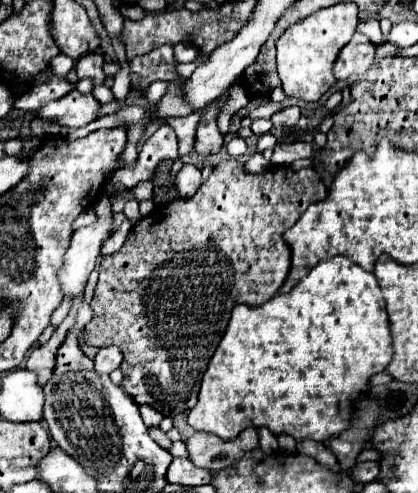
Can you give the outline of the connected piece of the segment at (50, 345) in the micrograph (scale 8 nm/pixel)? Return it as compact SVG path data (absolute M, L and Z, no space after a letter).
M83 294L73 301L67 317L58 326L57 332L51 336L51 340L49 340L47 344L37 346L37 348L31 352L31 356L27 358L27 370L33 370L33 372L39 374L39 384L41 384L41 386L45 386L45 382L49 382L49 378L51 378L51 374L53 374L53 370L55 370L55 356L57 356L57 350L59 350L59 346L63 344L69 327L75 324L77 309L82 300Z

